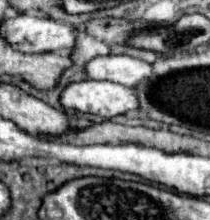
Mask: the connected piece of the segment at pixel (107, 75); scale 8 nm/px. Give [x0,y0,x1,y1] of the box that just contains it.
[85,55,153,87]

